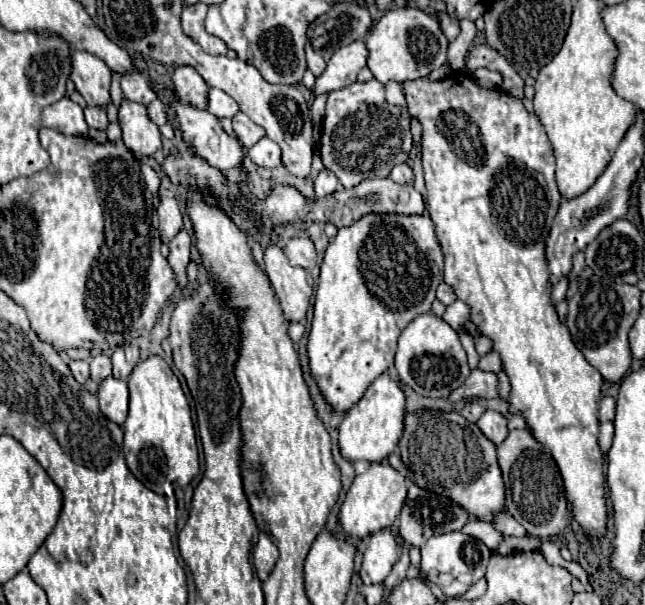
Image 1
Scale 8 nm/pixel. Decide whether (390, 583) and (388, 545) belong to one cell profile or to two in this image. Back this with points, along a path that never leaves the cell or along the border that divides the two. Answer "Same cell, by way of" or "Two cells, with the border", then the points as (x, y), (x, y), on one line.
Two cells, with the border (383, 584), (386, 577), (392, 572), (394, 565), (402, 556), (400, 539)

